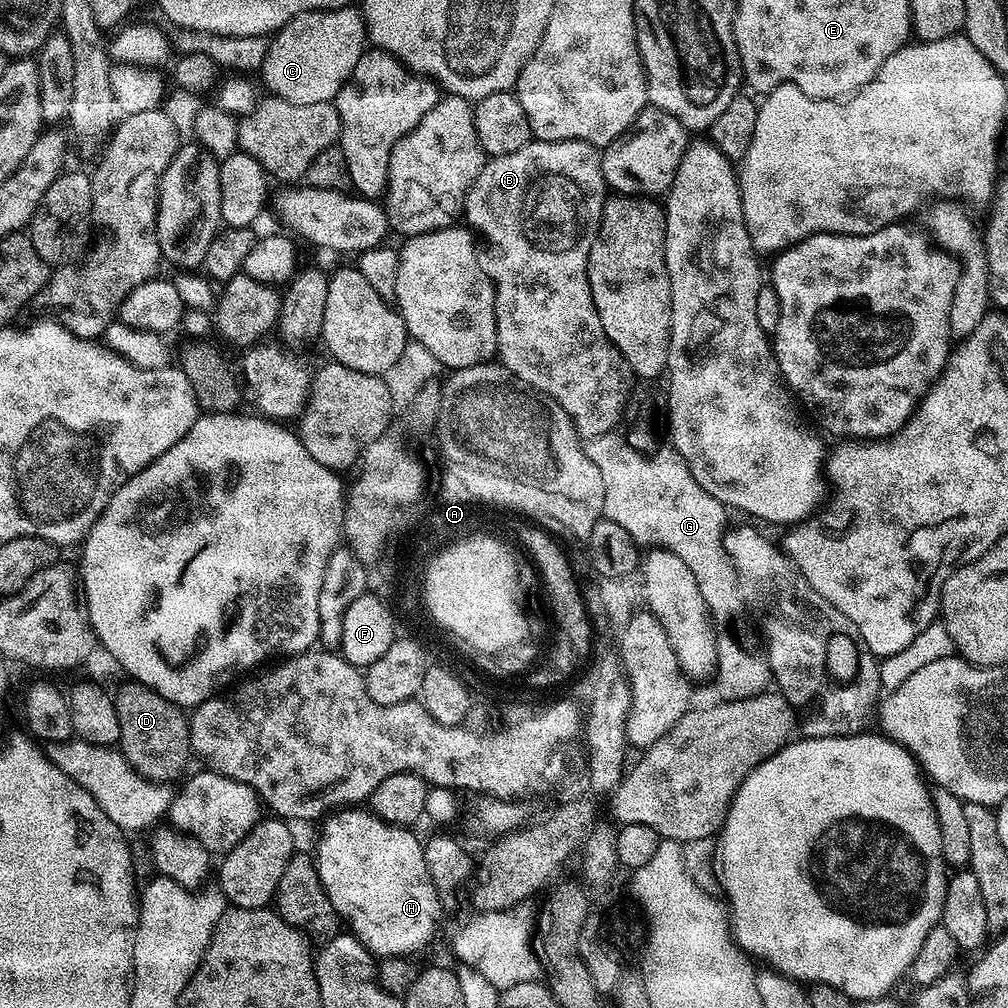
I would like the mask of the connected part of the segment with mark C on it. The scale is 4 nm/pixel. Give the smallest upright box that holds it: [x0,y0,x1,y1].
[259,7,366,104]

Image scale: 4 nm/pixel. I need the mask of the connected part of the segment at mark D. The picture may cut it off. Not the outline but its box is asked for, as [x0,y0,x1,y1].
[114,679,193,782]

